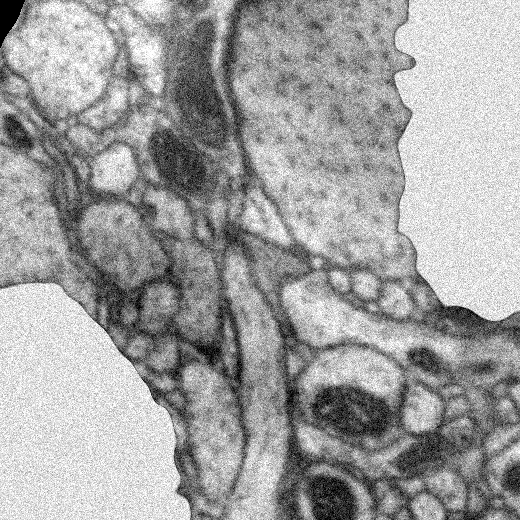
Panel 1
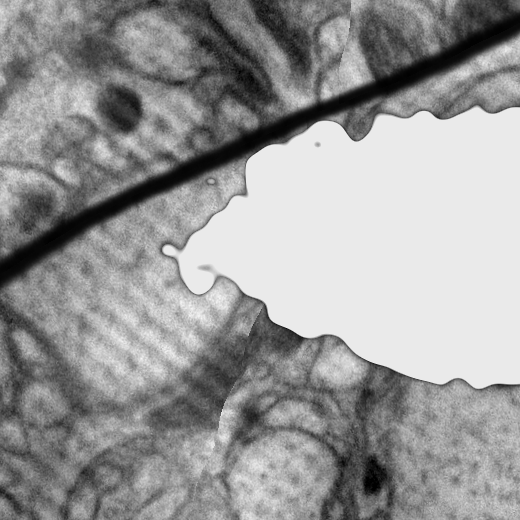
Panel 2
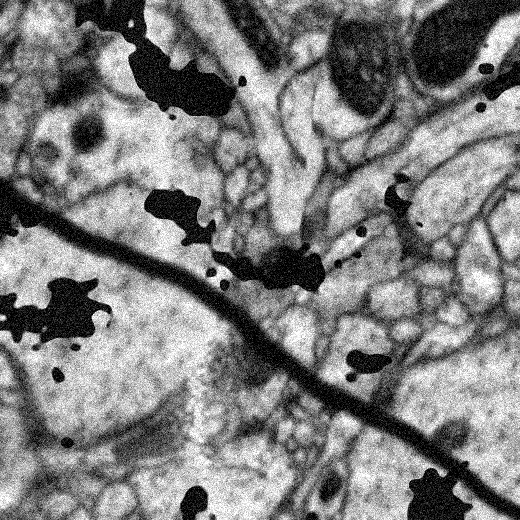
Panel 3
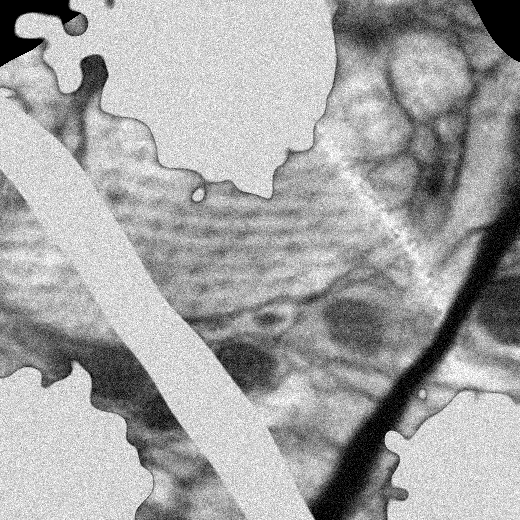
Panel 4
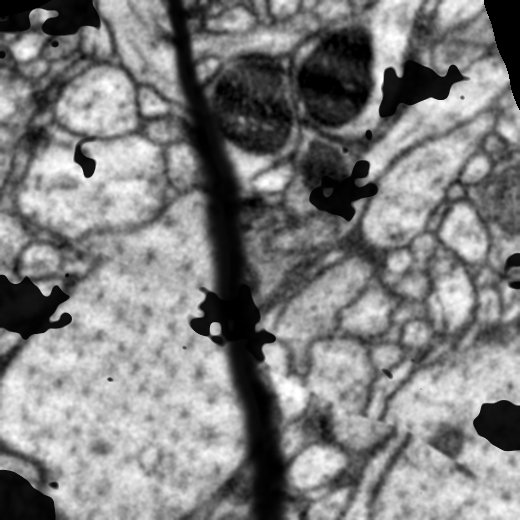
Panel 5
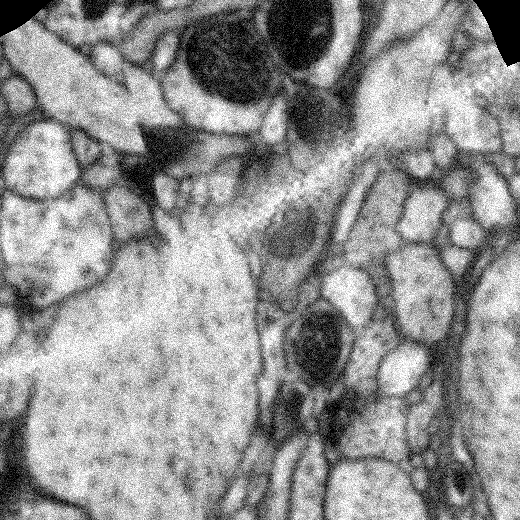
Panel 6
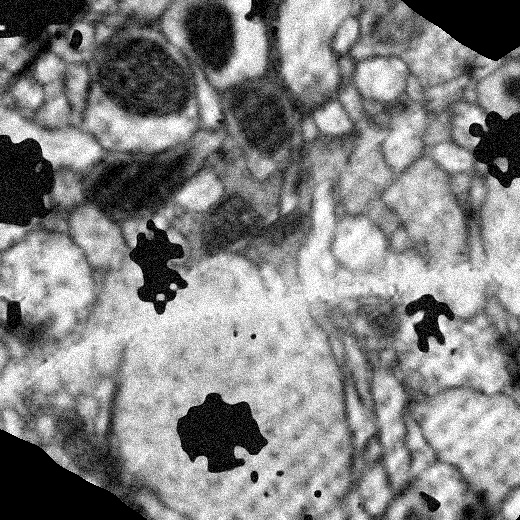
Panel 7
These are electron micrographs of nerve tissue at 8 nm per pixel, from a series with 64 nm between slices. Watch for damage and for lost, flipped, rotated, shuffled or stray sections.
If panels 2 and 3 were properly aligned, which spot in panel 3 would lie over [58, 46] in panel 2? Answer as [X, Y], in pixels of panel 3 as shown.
[32, 70]

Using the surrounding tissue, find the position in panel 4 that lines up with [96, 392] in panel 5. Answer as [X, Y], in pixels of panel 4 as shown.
[158, 173]

